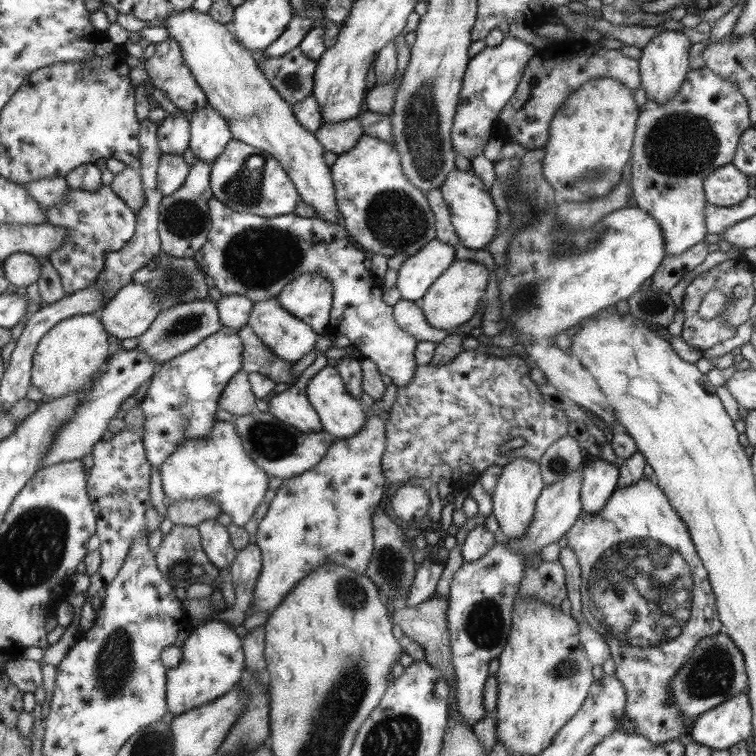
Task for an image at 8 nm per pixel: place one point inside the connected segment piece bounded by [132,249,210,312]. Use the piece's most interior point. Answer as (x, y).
(173, 281)

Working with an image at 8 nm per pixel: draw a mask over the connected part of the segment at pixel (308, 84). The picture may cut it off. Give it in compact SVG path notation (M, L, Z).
M298 47L288 52L284 57L278 58L268 58L264 55L264 51L250 52L253 54L253 57L257 59L261 70L265 73L265 77L269 79L273 87L278 91L278 94L281 94L281 97L290 103L291 106L313 94L317 61L304 56Z

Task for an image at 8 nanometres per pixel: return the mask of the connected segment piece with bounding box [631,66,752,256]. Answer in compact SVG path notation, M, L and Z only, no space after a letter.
M698 67L687 74L681 92L665 102L657 104L648 100L637 120L636 137L633 141L632 185L636 207L648 211L661 226L665 237L667 256L678 256L704 241L709 235L705 223L705 181L722 165L733 162L742 133L752 126L748 120L748 103L733 82L720 78L709 68Z

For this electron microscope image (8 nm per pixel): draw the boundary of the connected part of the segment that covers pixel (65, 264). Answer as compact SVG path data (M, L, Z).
M102 184L96 192L82 189L70 191L65 202L53 208L45 208L47 222L44 222L67 228L65 244L50 254L49 260L58 270L68 295L94 285L105 269L106 257L125 248L137 230L136 213L111 186Z

